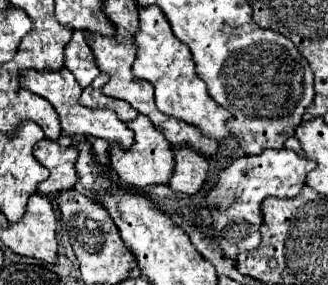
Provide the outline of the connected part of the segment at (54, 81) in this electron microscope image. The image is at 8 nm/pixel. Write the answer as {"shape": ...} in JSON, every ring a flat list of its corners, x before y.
{"shape":[[64,67,60,71,36,71,36,69,24,69,20,73,20,87,28,89,44,99,50,101,50,105,56,109,62,131,68,135,92,135,92,137,102,137,110,143,120,143,122,147,130,147,130,143,134,141,134,131,128,129,128,125,124,121,118,119,118,115,110,109,86,109,78,103,82,87,78,85,76,77]]}

